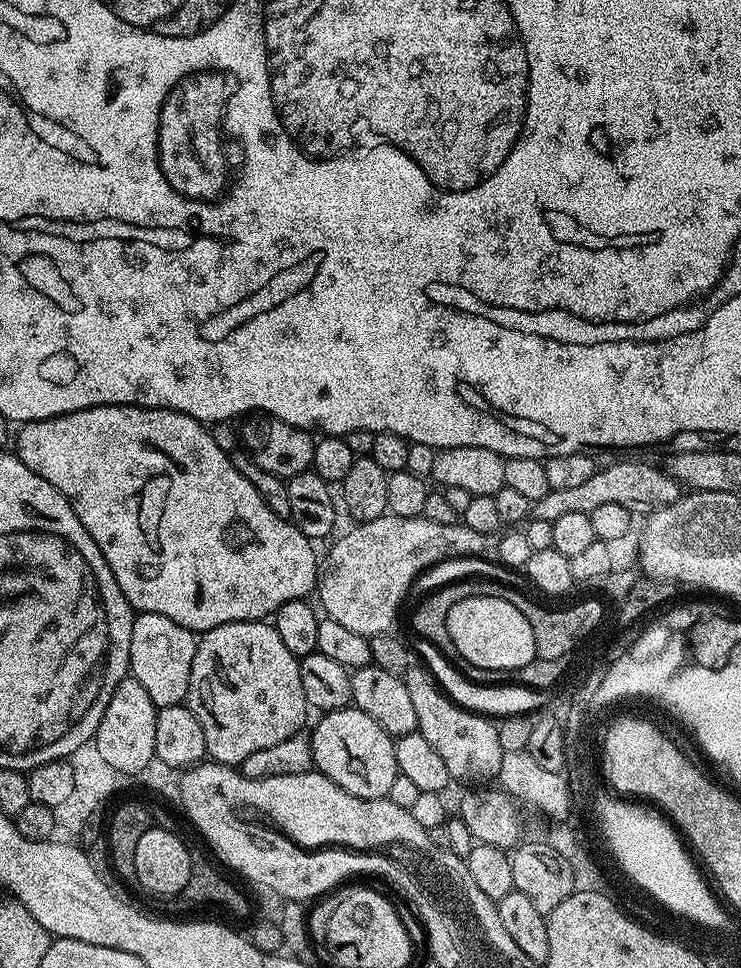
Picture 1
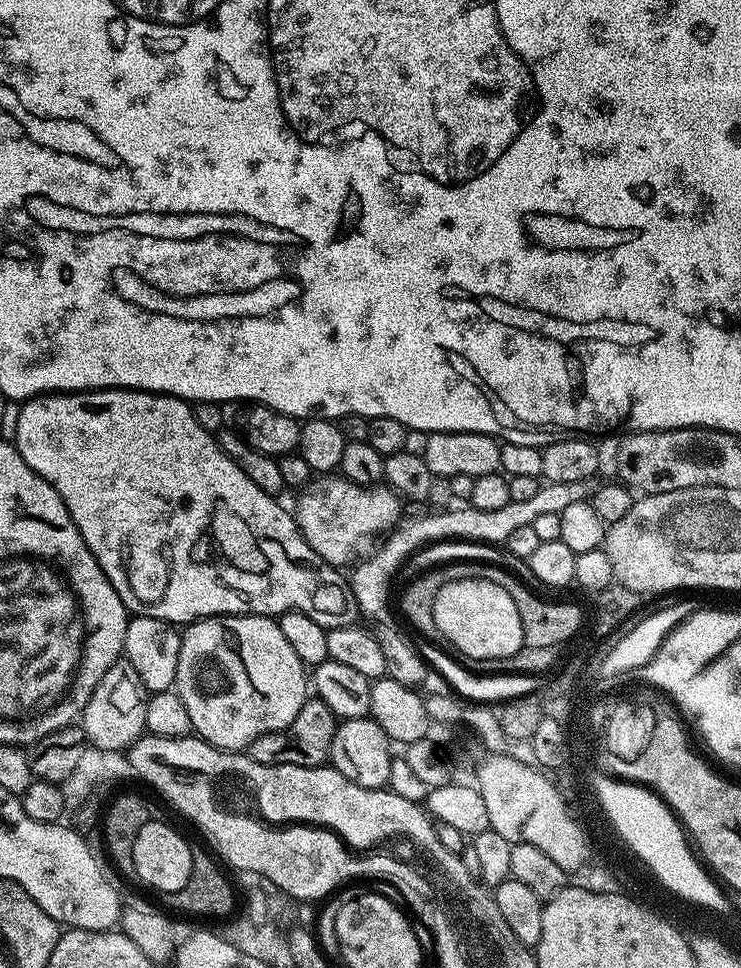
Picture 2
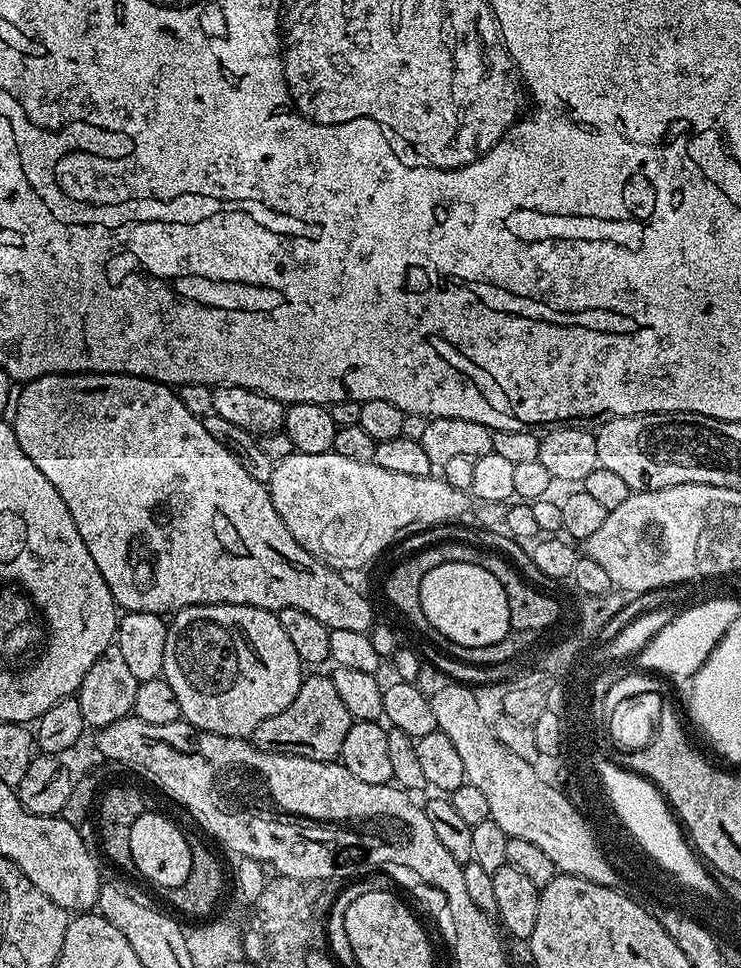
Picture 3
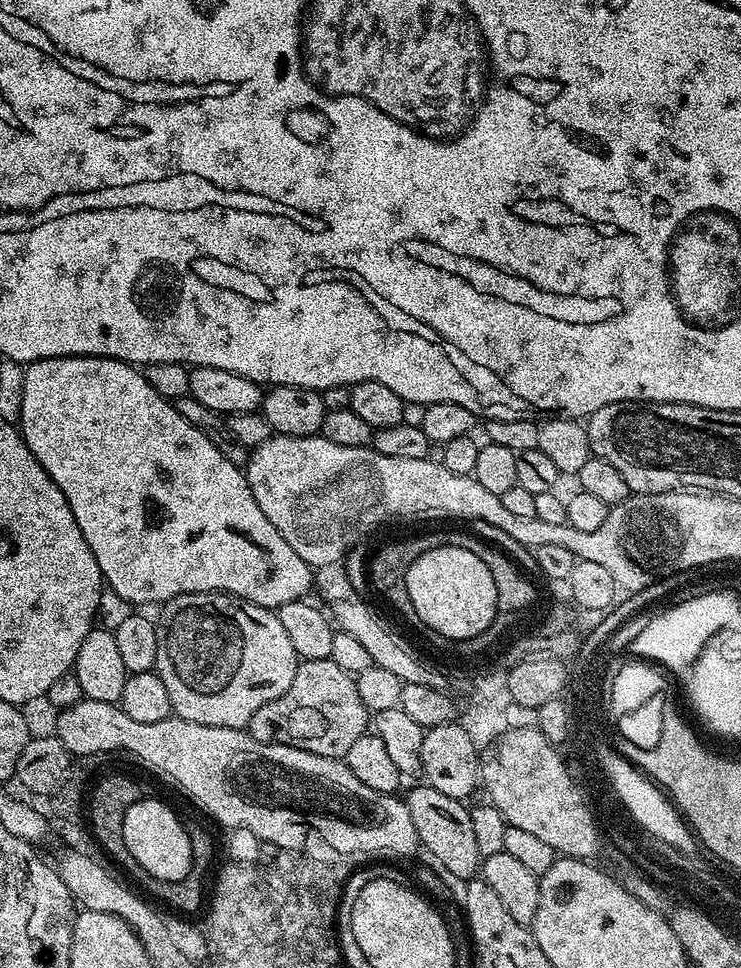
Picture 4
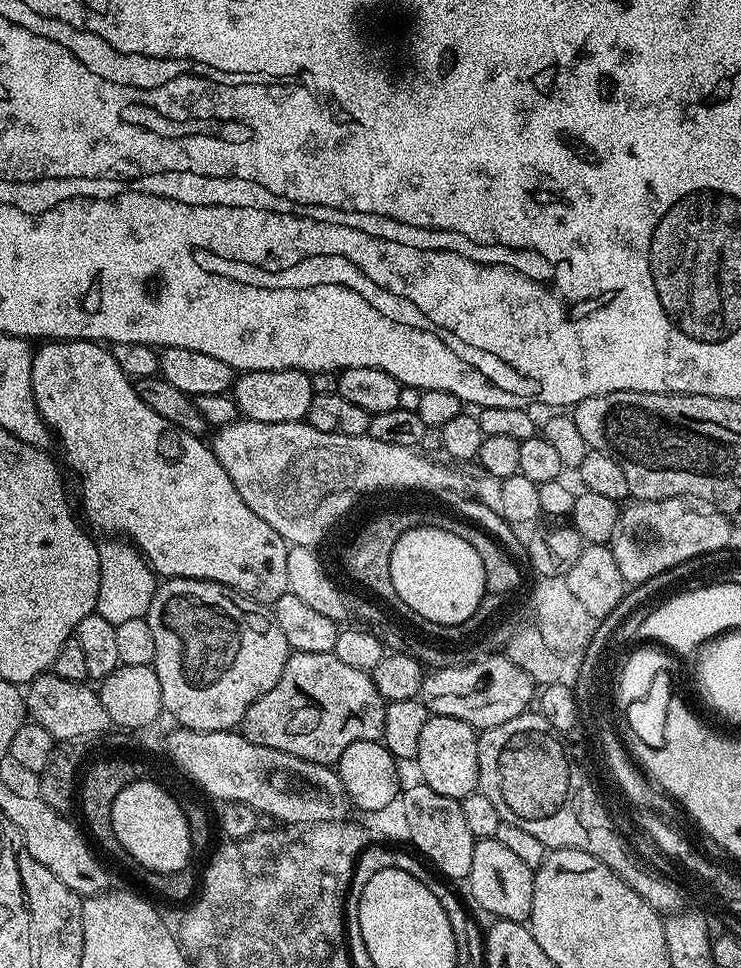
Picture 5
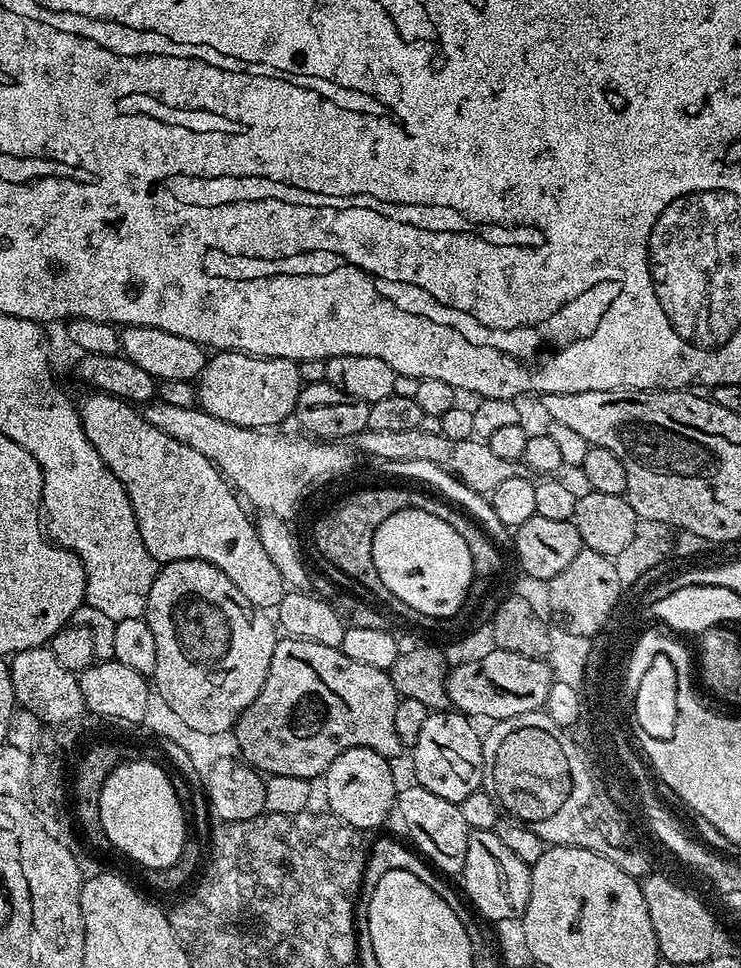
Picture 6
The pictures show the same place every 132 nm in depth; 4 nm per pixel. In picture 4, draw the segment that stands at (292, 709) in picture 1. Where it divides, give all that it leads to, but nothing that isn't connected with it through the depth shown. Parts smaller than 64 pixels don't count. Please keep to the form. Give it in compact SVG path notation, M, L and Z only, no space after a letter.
M195 592L170 598L159 612L160 620L156 624L158 654L154 670L170 694L173 713L183 720L198 722L202 726L247 729L254 714L258 714L266 702L274 702L274 698L290 690L290 682L294 682L301 659L273 609L239 600L227 592Z

